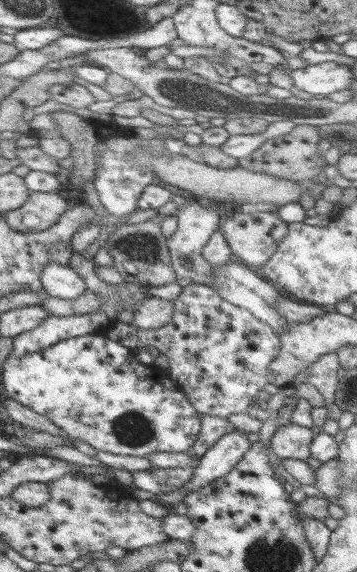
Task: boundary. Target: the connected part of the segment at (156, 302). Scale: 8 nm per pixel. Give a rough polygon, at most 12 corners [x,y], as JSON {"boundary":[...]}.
{"boundary":[[151,297],[133,311],[131,326],[157,329],[173,317],[173,302]]}

